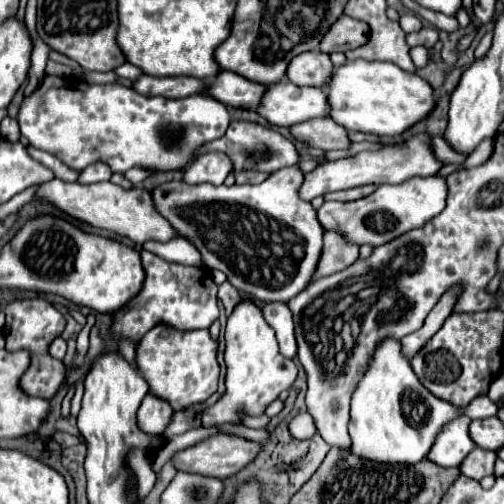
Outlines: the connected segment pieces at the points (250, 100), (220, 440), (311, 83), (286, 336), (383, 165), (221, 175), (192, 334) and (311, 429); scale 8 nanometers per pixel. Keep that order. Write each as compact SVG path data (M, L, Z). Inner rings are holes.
M220 71L218 77L206 89L206 93L224 105L256 109L266 89L268 87L260 83L248 83L248 79L240 79L240 75L232 71Z
M216 435L172 457L174 467L190 473L228 479L260 453L260 443L236 435Z
M320 49L296 55L288 65L288 79L298 87L326 87L332 79L334 65L326 53Z
M266 303L264 309L266 323L276 331L276 339L280 343L280 353L286 359L296 357L296 339L294 339L294 323L292 313L286 303Z
M416 135L408 139L402 145L384 145L382 151L362 151L354 157L344 157L336 161L326 161L320 163L314 171L304 175L304 183L300 185L300 197L304 201L312 201L314 197L326 195L330 191L338 189L352 189L352 187L362 187L362 185L382 185L382 183L404 183L412 177L430 177L436 175L436 171L442 167L442 163L436 161L430 149L430 137L426 135Z
M206 153L200 155L196 161L192 161L188 169L184 169L182 181L188 185L200 185L200 183L222 185L230 171L232 163L224 153Z
M156 325L152 331L148 331L138 349L136 349L136 363L138 371L144 375L144 379L150 385L150 393L166 399L174 411L186 409L194 403L206 401L218 387L218 375L220 375L220 365L216 361L216 341L210 337L210 331L174 331L174 327L168 325Z
M310 413L296 415L290 423L290 433L296 435L296 439L310 439L316 433L316 425L314 425L314 419L310 417Z

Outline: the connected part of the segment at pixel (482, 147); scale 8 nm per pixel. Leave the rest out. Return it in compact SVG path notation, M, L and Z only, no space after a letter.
M486 139L486 141L482 141L480 145L478 145L478 149L462 163L462 169L468 169L468 167L476 167L476 165L482 165L488 157L490 157L490 153L493 151L494 141L492 139Z

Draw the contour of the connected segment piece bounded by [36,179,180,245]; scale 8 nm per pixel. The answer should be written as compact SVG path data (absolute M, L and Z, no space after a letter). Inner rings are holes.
M52 179L48 183L42 183L36 197L46 199L66 211L68 215L90 223L92 227L108 229L118 235L130 237L134 243L146 243L146 241L170 241L180 237L178 231L154 209L154 199L148 189L144 187L132 187L124 189L120 185L114 185L112 181L100 181L92 185L82 183L66 183L62 179Z

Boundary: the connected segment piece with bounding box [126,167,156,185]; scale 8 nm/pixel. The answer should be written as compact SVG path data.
M132 167L132 169L128 169L128 173L126 173L126 177L128 177L128 181L132 183L132 185L138 185L138 183L142 183L144 179L148 179L148 177L152 177L152 175L156 175L154 171L144 171L144 169L140 169L140 167Z

